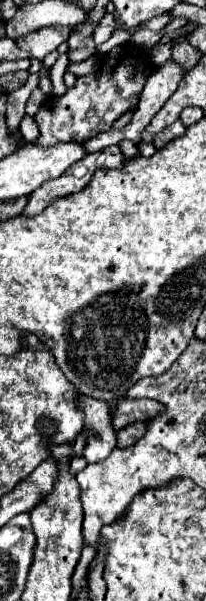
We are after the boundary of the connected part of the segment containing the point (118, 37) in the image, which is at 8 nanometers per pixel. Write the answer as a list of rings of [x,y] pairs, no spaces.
[[[136,30],[115,31],[112,36],[103,44],[96,46],[96,50],[101,54],[106,54],[117,45],[127,43]]]

